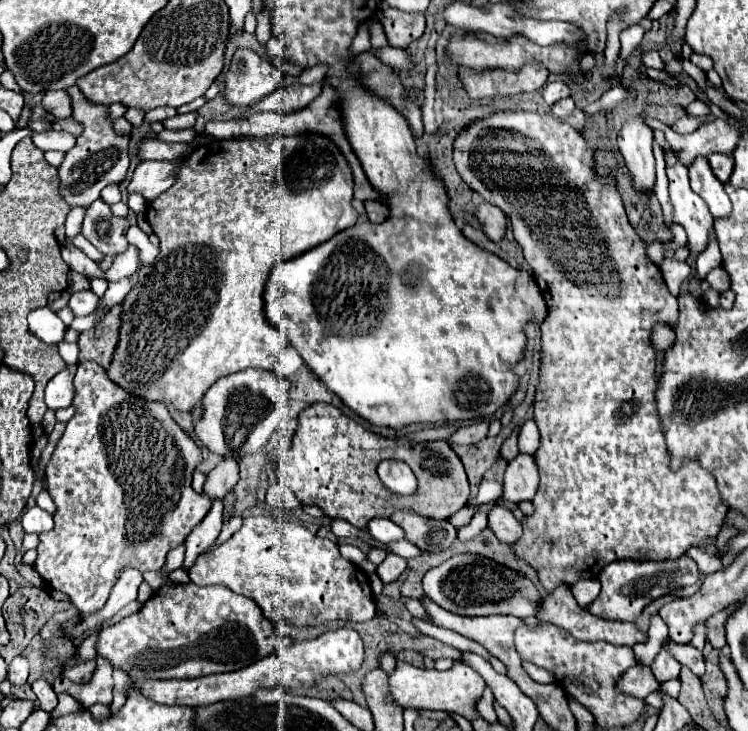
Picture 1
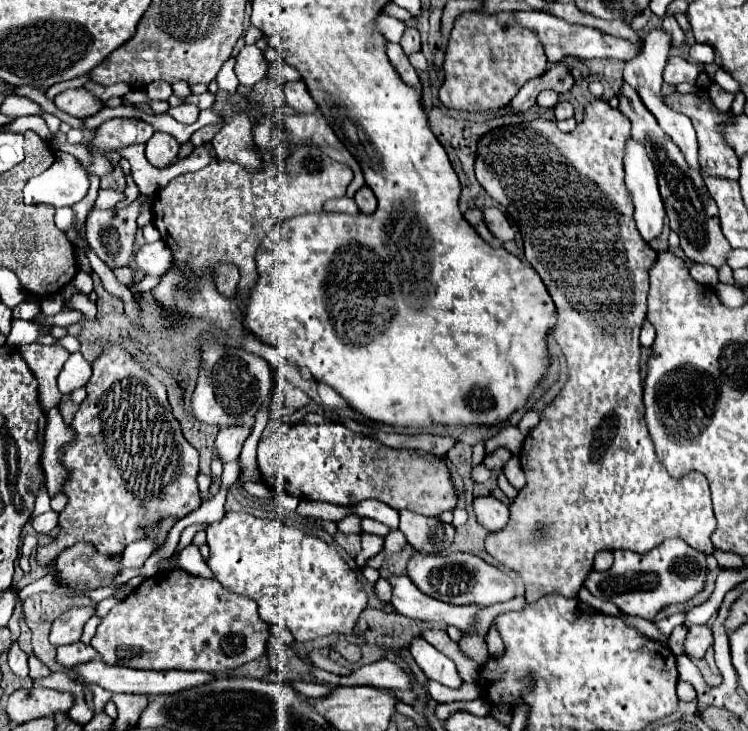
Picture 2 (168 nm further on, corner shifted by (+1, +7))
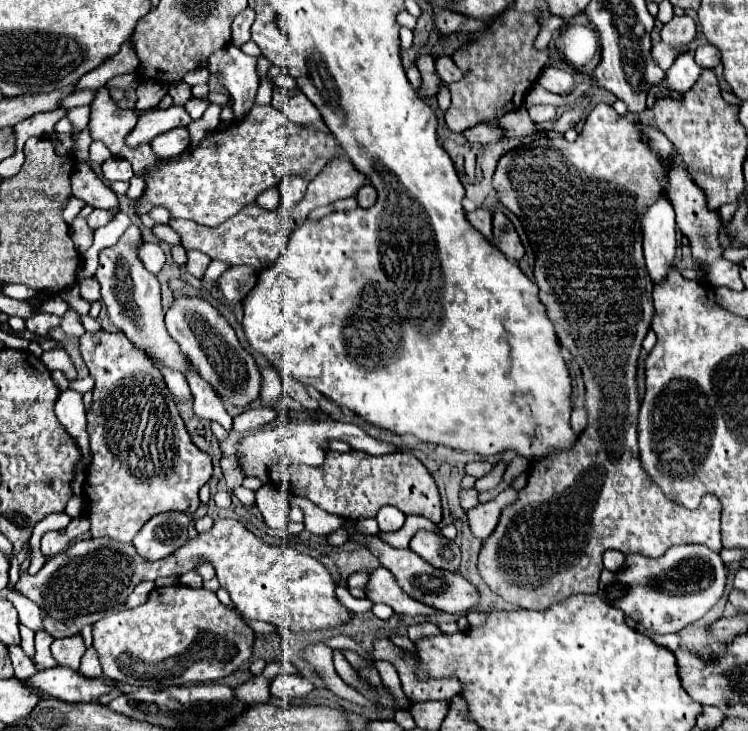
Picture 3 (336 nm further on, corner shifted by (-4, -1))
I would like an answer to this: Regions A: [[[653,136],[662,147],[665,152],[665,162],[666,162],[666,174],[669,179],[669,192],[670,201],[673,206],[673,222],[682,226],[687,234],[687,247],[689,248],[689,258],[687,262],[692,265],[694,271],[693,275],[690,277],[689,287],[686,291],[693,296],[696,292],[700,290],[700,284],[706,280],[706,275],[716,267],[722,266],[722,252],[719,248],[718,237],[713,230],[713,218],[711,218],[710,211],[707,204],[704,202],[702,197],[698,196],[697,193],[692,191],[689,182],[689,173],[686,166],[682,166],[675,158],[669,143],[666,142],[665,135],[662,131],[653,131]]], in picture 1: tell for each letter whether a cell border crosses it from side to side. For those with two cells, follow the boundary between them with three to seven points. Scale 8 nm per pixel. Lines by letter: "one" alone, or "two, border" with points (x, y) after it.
A: two, border (713, 230), (708, 236), (706, 247), (695, 258), (692, 265)

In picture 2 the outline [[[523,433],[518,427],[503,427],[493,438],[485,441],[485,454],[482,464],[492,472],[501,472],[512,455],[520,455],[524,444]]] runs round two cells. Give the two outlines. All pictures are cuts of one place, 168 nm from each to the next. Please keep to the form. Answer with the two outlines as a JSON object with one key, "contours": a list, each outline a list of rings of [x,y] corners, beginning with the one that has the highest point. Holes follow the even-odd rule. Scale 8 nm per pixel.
{"contours":[[[[508,426],[503,427],[500,432],[493,438],[485,441],[485,454],[492,454],[499,447],[506,447],[511,451],[511,455],[520,455],[520,451],[524,444],[523,433],[518,427]]],[[[499,447],[492,454],[486,455],[482,464],[492,472],[501,472],[507,461],[511,458],[511,451],[506,447]]]]}

